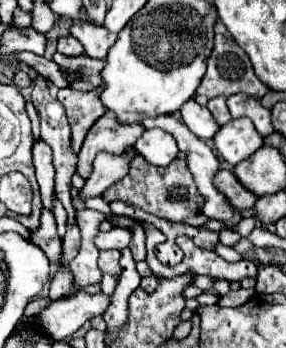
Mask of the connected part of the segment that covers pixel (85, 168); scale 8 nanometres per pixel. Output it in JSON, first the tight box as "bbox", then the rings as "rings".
{"bbox":[77,113,145,179],"rings":[[[105,113],[95,121],[95,125],[89,129],[83,147],[79,151],[79,163],[77,163],[77,173],[87,179],[93,171],[93,159],[97,153],[113,153],[121,155],[129,147],[135,145],[135,141],[141,137],[145,131],[143,125],[123,125],[117,123],[113,113]]]}

